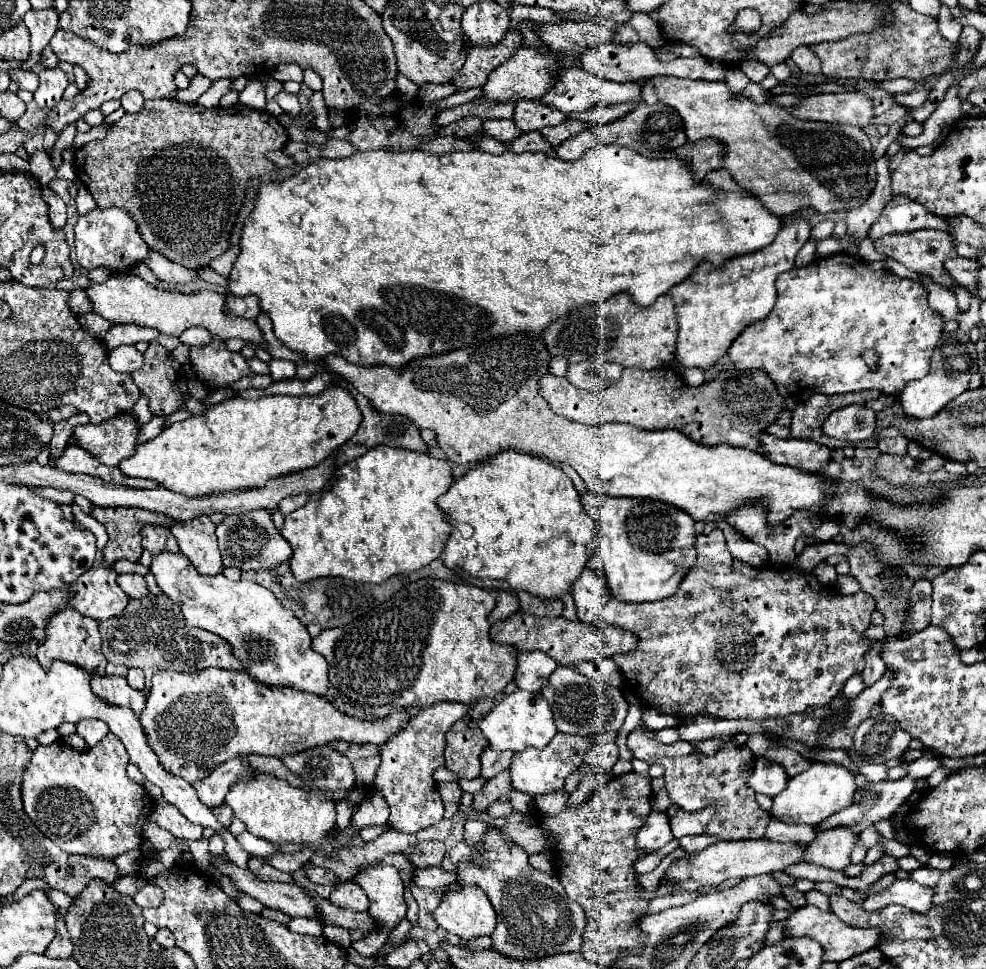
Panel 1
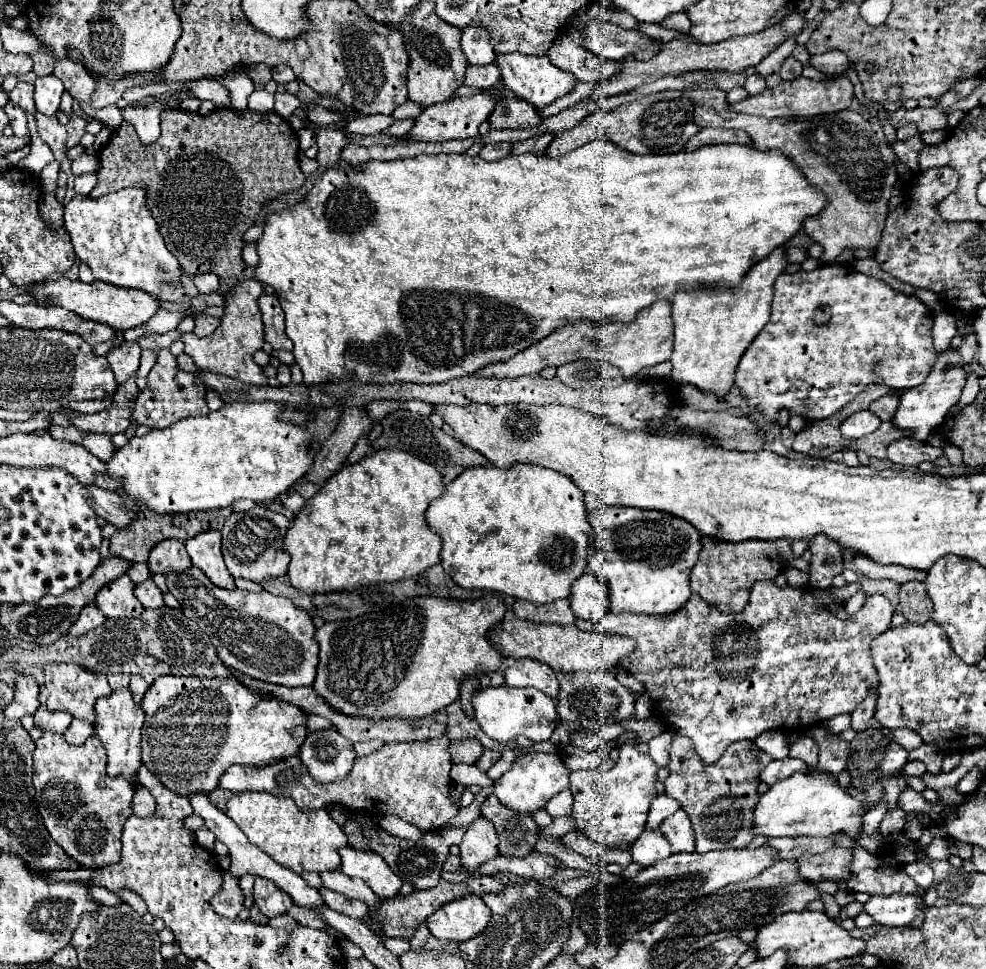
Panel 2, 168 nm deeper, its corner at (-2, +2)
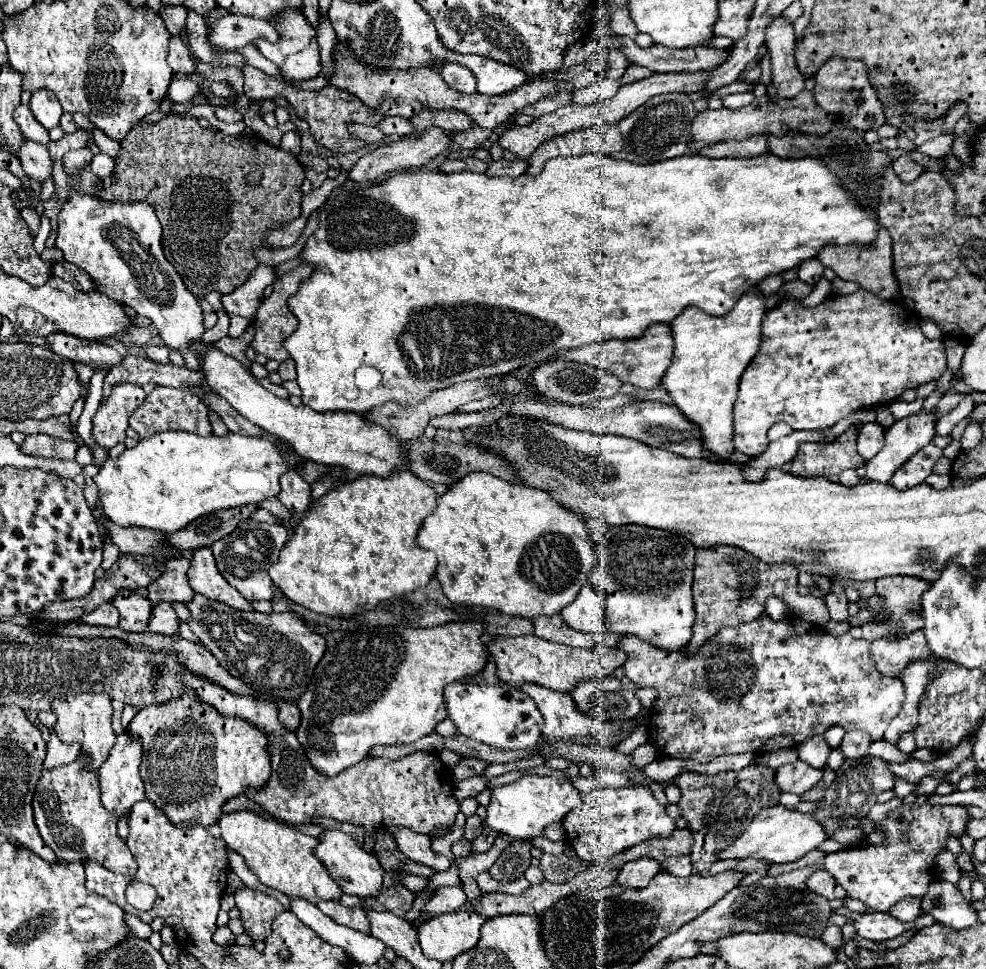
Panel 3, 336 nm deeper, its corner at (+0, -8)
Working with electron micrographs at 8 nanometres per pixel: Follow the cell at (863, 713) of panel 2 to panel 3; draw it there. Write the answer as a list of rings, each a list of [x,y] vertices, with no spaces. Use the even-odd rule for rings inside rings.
[[[850,731],[844,735],[838,749],[844,753],[846,759],[862,759],[862,757],[866,757],[870,743],[872,741],[864,731]]]

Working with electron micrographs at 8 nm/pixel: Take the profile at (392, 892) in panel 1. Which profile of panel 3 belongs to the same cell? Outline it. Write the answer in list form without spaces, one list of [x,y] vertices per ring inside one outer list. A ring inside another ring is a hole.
[[[326,829],[320,837],[318,837],[318,845],[314,849],[314,855],[322,861],[322,865],[328,869],[330,877],[338,883],[340,881],[340,889],[348,895],[358,895],[358,897],[368,897],[372,893],[376,893],[382,887],[382,875],[384,869],[378,863],[376,855],[366,853],[358,841],[350,835],[344,833],[340,829]]]

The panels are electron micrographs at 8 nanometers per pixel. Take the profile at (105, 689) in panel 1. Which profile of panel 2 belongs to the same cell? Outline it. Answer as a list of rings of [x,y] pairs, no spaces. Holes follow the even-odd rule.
[[[128,687],[112,691],[110,697],[100,697],[94,705],[96,735],[108,751],[108,775],[122,775],[134,783],[134,773],[142,765],[140,761],[140,729],[144,723],[144,709],[134,701]]]

